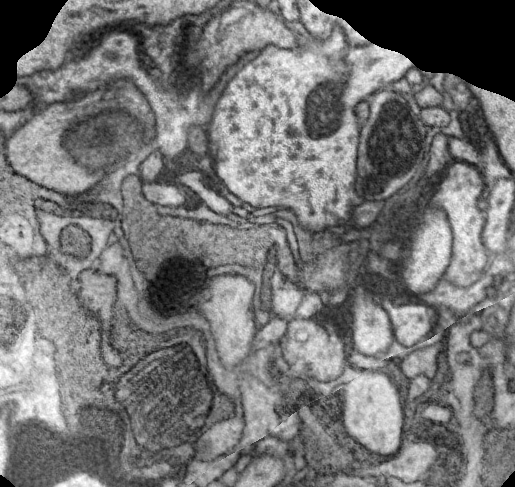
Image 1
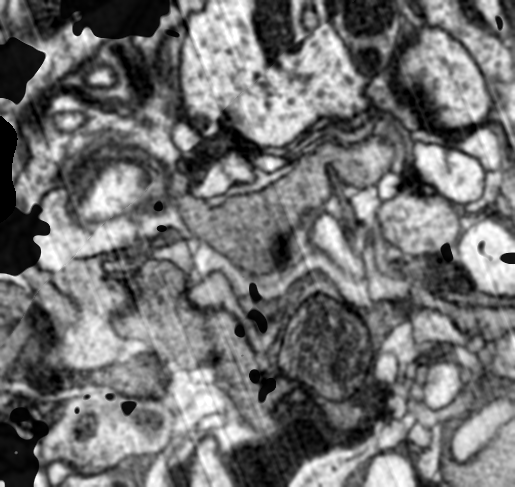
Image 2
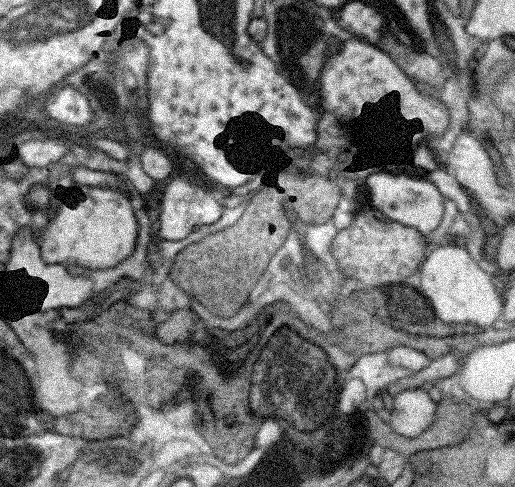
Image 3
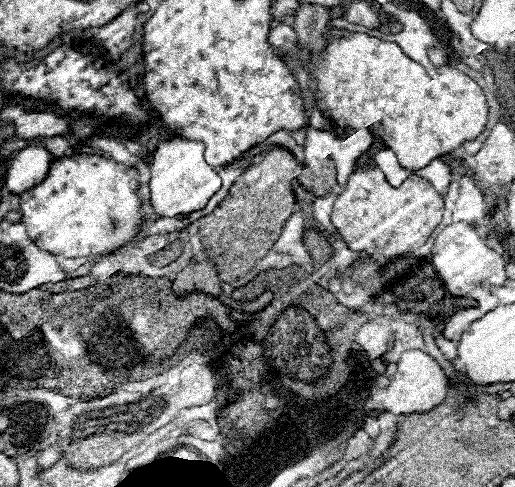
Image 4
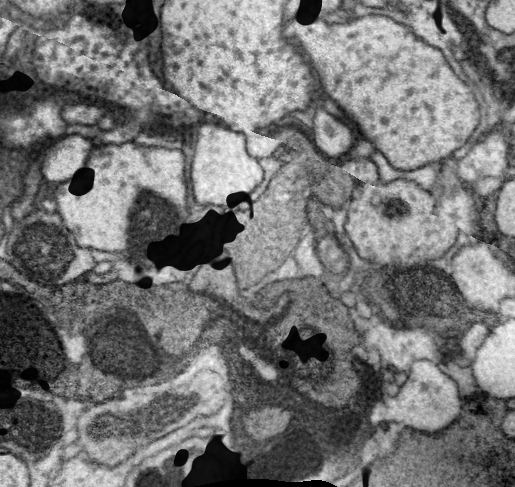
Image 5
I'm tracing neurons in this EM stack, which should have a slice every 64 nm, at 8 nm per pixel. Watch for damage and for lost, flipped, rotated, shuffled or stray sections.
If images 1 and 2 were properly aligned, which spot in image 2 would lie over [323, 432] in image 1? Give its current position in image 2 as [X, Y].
[468, 307]

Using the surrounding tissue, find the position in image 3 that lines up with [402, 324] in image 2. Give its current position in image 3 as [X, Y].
[368, 354]

